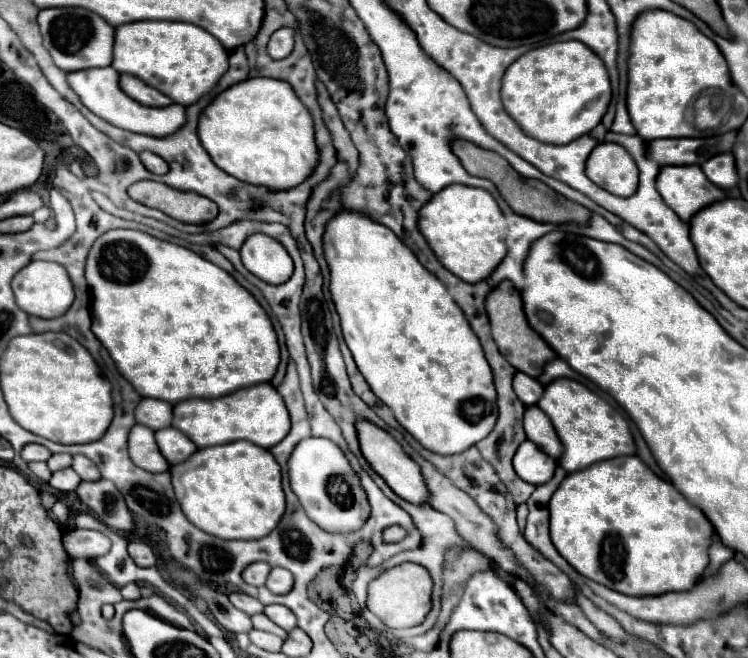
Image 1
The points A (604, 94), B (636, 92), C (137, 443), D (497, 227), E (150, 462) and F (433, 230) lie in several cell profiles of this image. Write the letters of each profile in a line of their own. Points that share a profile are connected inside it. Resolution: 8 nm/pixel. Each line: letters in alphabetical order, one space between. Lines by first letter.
A
B
C E
D F

